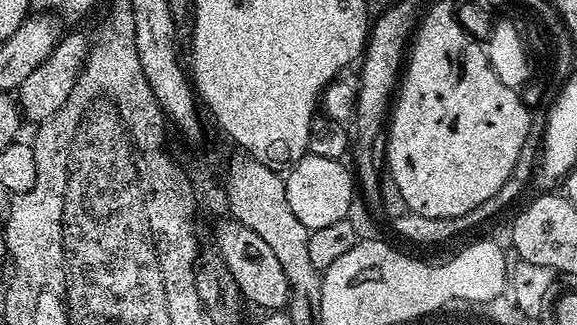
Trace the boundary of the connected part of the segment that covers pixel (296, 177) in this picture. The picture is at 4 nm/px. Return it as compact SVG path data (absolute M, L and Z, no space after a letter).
M306 154L288 169L284 177L287 190L287 202L291 202L291 210L295 210L295 218L303 222L310 230L331 226L331 222L339 222L350 215L349 207L353 204L353 188L355 192L355 176L344 168L341 160Z

